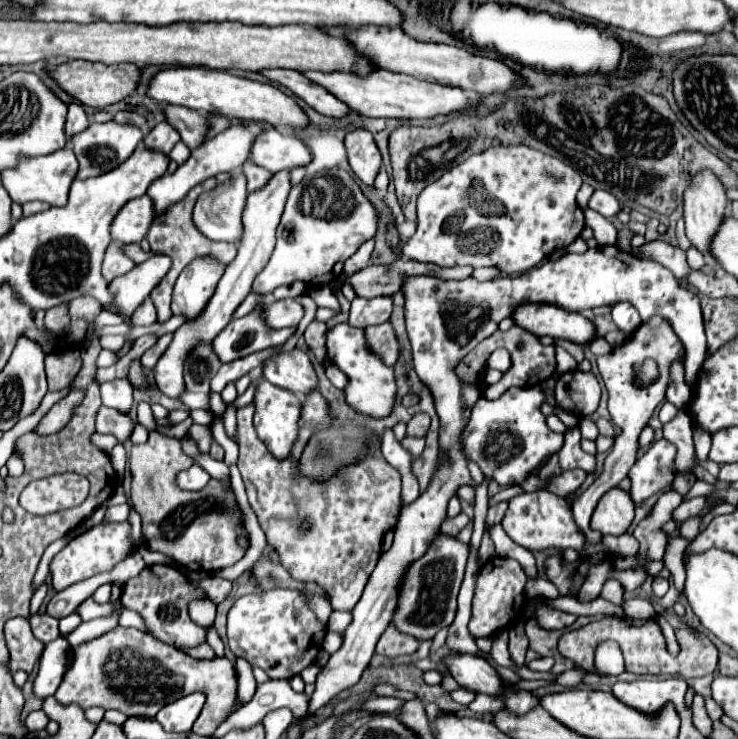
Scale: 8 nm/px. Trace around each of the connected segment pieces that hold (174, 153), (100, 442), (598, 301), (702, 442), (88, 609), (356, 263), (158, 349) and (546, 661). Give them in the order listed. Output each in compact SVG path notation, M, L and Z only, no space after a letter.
M182 141L176 143L176 147L170 151L170 159L174 159L178 165L182 165L188 157L190 157L190 149Z
M96 433L96 435L92 437L92 441L94 441L100 449L104 449L106 453L110 453L110 451L112 451L112 447L120 443L114 435L100 435L100 433Z
M614 245L594 247L594 249L588 249L582 255L566 253L556 261L546 261L544 265L526 271L524 275L496 277L492 281L482 281L482 283L472 279L472 277L462 279L462 281L442 281L438 277L410 277L404 283L402 291L404 291L404 297L406 297L406 329L408 329L408 337L410 337L410 343L412 343L414 369L416 369L420 381L430 389L430 393L434 397L436 413L440 417L438 465L436 465L436 473L434 473L428 489L412 505L402 509L402 515L400 515L396 531L394 531L394 543L388 551L384 551L380 555L378 565L376 565L374 573L370 575L370 581L368 581L360 601L352 609L352 623L344 631L342 647L336 653L330 655L328 663L320 671L320 677L316 681L316 691L310 697L310 713L316 713L322 705L326 705L338 693L342 693L342 691L346 691L346 689L350 689L358 683L362 671L370 663L370 657L374 655L374 649L376 649L376 643L378 643L380 635L386 631L388 623L392 621L392 615L394 615L396 603L398 603L398 595L400 595L400 587L404 583L404 573L408 571L412 561L418 561L420 557L424 557L424 553L428 551L428 547L432 545L432 541L440 533L440 525L446 519L448 501L456 493L456 489L462 487L462 485L472 485L472 477L470 477L470 471L468 471L468 459L466 459L464 449L462 449L462 431L464 431L464 427L470 419L472 405L482 397L482 393L480 393L482 385L480 383L470 385L470 383L462 381L456 375L454 369L470 349L474 349L482 339L490 337L498 329L498 323L504 317L510 317L510 313L516 305L520 305L520 303L550 303L550 305L558 305L562 309L568 309L568 311L584 311L584 309L594 309L594 307L600 307L600 305L610 305L610 303L616 303L616 301L628 301L636 307L642 321L648 321L648 317L654 317L654 315L662 315L664 319L670 321L676 335L680 337L680 341L686 347L686 381L688 383L692 383L692 379L698 377L700 365L704 363L704 357L706 357L704 319L702 319L702 309L700 309L698 295L692 293L690 289L686 289L674 277L674 273L668 271L666 267L662 267L660 263L648 261L648 259L638 259L636 255L624 253L624 251L616 249Z
M696 425L696 427L692 429L692 433L694 433L696 457L698 457L700 461L708 459L708 449L710 449L710 445L712 445L712 441L710 441L710 433L708 433L708 431L704 431L700 425Z
M88 597L76 607L74 613L78 613L82 621L90 621L90 619L96 619L96 617L102 617L102 615L110 615L112 605L102 605L102 603L96 603L92 597Z
M366 241L350 259L348 259L348 263L344 265L344 273L346 273L346 277L350 277L350 275L354 275L356 271L360 271L360 269L364 269L364 267L368 267L370 265L370 255L372 255L372 249L374 249L374 241Z
M164 335L164 337L160 337L160 339L156 341L156 345L154 345L154 347L150 347L150 349L142 355L140 363L142 363L146 369L152 369L152 365L160 359L160 353L164 353L164 349L166 349L168 341L172 341L172 335Z
M552 657L539 658L531 661L527 664L527 667L536 672L548 672L554 665L554 662Z

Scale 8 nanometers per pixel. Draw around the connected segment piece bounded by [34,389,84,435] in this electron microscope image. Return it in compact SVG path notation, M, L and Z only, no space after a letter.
M82 389L68 393L68 397L60 399L60 401L40 419L40 423L34 427L34 433L38 433L38 435L52 435L52 433L62 431L62 429L68 425L68 421L72 419L72 415L74 415L76 407L82 403L82 399L84 399L84 391L82 391Z

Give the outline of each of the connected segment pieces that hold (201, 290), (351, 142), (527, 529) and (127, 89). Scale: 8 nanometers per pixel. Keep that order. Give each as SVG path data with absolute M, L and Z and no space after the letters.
M210 257L196 259L192 265L188 265L188 269L184 269L176 279L172 313L186 315L188 319L192 319L194 313L200 313L200 309L204 309L204 305L208 303L208 297L212 297L212 293L216 291L224 269L224 265Z
M366 129L350 131L344 137L346 155L352 173L366 185L374 185L374 177L380 171L382 157L380 151L372 139L372 133Z
M544 489L512 497L508 501L508 511L506 511L501 525L514 543L518 543L530 551L568 549L568 547L580 549L580 545L584 545L584 535L576 529L576 525L572 525L572 511L570 511L568 501L548 493Z
M66 61L58 65L54 71L50 71L50 77L58 83L62 91L66 91L70 97L80 101L82 105L104 109L108 105L114 105L128 97L138 81L140 81L140 69L132 63L124 65L100 65L100 63L88 63L88 61Z

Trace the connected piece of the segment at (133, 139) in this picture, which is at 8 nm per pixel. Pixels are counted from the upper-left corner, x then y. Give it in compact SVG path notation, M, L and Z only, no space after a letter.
M114 121L92 123L86 131L78 133L76 137L70 139L70 143L74 147L74 155L80 163L80 171L76 177L78 179L96 177L96 175L102 175L102 173L116 169L120 163L124 163L134 153L134 149L138 147L140 141L142 141L142 131L134 125L118 125Z

